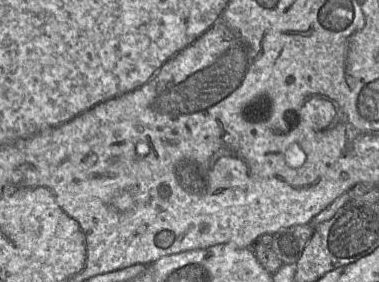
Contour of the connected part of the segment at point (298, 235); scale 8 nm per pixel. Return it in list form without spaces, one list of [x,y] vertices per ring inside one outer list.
[[[309,223],[282,228],[273,234],[270,247],[282,264],[296,264],[313,232]]]

